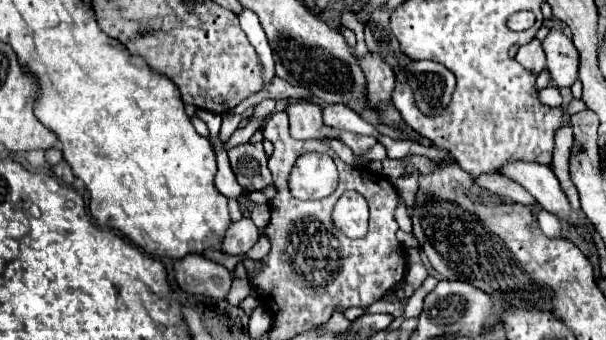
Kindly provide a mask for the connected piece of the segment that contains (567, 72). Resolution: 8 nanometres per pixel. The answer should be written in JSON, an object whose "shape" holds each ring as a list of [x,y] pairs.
{"shape":[[[552,30],[544,42],[546,52],[546,68],[552,74],[556,88],[568,88],[578,78],[578,52],[568,36]]]}

